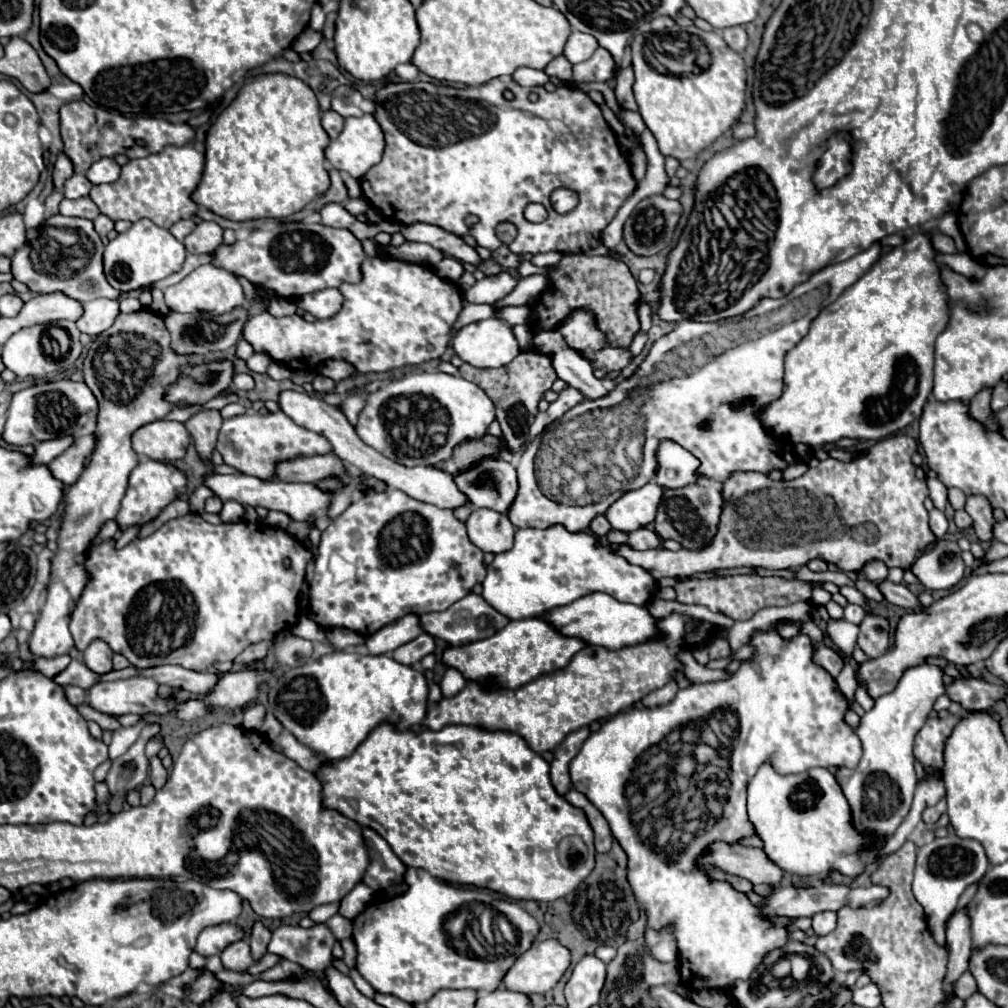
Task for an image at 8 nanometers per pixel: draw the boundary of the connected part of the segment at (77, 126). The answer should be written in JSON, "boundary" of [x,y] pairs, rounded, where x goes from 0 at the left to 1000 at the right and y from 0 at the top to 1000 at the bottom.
{"boundary":[[[71,100],[62,104],[60,108],[60,132],[63,140],[63,152],[73,160],[73,172],[85,172],[93,160],[99,160],[101,156],[113,156],[113,154],[127,154],[129,158],[147,156],[153,152],[159,152],[165,144],[185,144],[192,138],[192,128],[188,124],[173,124],[163,118],[155,116],[137,116],[127,118],[117,112],[109,112],[101,106],[91,106],[83,100]]]}

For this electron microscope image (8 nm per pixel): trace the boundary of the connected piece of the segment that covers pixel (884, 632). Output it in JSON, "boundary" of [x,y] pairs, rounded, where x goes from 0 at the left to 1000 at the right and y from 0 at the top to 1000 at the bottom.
{"boundary":[[[859,610],[857,616],[853,618],[853,630],[849,640],[863,652],[873,652],[875,648],[881,646],[883,642],[883,620],[877,612],[869,610]]]}

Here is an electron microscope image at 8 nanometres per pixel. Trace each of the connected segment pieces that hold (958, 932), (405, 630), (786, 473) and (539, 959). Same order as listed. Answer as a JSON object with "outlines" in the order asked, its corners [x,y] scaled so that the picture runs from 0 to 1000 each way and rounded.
{"outlines":[[[[958,900],[948,902],[938,916],[938,941],[942,945],[940,967],[937,971],[937,981],[942,983],[944,975],[960,961],[962,949],[962,910],[958,910]]],[[[405,608],[399,614],[379,622],[375,628],[367,630],[363,634],[363,644],[369,650],[387,648],[387,646],[395,644],[397,640],[403,640],[403,638],[411,636],[419,626],[421,624],[417,620],[417,610],[415,608]]],[[[793,457],[784,461],[777,467],[778,476],[786,476],[796,472],[803,465],[799,458]]],[[[552,932],[530,936],[498,969],[504,983],[528,987],[546,983],[565,957],[565,943]]]]}

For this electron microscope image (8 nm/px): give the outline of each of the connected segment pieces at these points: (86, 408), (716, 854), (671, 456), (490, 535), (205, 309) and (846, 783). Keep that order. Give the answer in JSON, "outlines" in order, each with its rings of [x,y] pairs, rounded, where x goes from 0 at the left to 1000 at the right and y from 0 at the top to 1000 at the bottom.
{"outlines":[[[[62,376],[62,378],[34,382],[24,388],[18,388],[12,394],[10,418],[6,418],[2,434],[6,439],[22,443],[22,441],[36,441],[40,438],[48,438],[54,434],[75,432],[87,420],[89,414],[95,414],[95,410],[97,410],[97,400],[85,380]]],[[[708,836],[702,838],[696,848],[692,850],[694,858],[700,860],[710,860],[720,866],[732,868],[742,872],[744,876],[762,876],[770,878],[776,874],[778,864],[770,860],[756,842],[748,840],[736,840],[732,836]]],[[[657,438],[653,443],[651,479],[663,485],[673,485],[683,479],[690,479],[694,477],[694,473],[690,473],[692,461],[694,457],[679,443],[667,438]]],[[[470,505],[462,517],[466,537],[480,549],[504,547],[510,539],[512,523],[504,513],[488,505]]],[[[198,263],[196,267],[192,267],[188,273],[185,273],[179,281],[165,285],[163,287],[163,297],[165,303],[171,309],[179,309],[179,311],[192,311],[192,309],[200,309],[200,311],[224,311],[230,309],[232,305],[240,303],[242,299],[242,291],[240,291],[240,283],[236,281],[236,277],[226,271],[220,265],[214,263]]],[[[921,658],[905,662],[895,670],[885,688],[869,693],[869,699],[853,711],[853,719],[847,723],[855,735],[857,749],[851,761],[831,761],[827,771],[841,793],[847,822],[857,830],[869,830],[869,836],[859,836],[859,842],[871,842],[871,836],[885,830],[903,805],[909,783],[905,737],[931,689],[937,689],[935,666]]]]}

